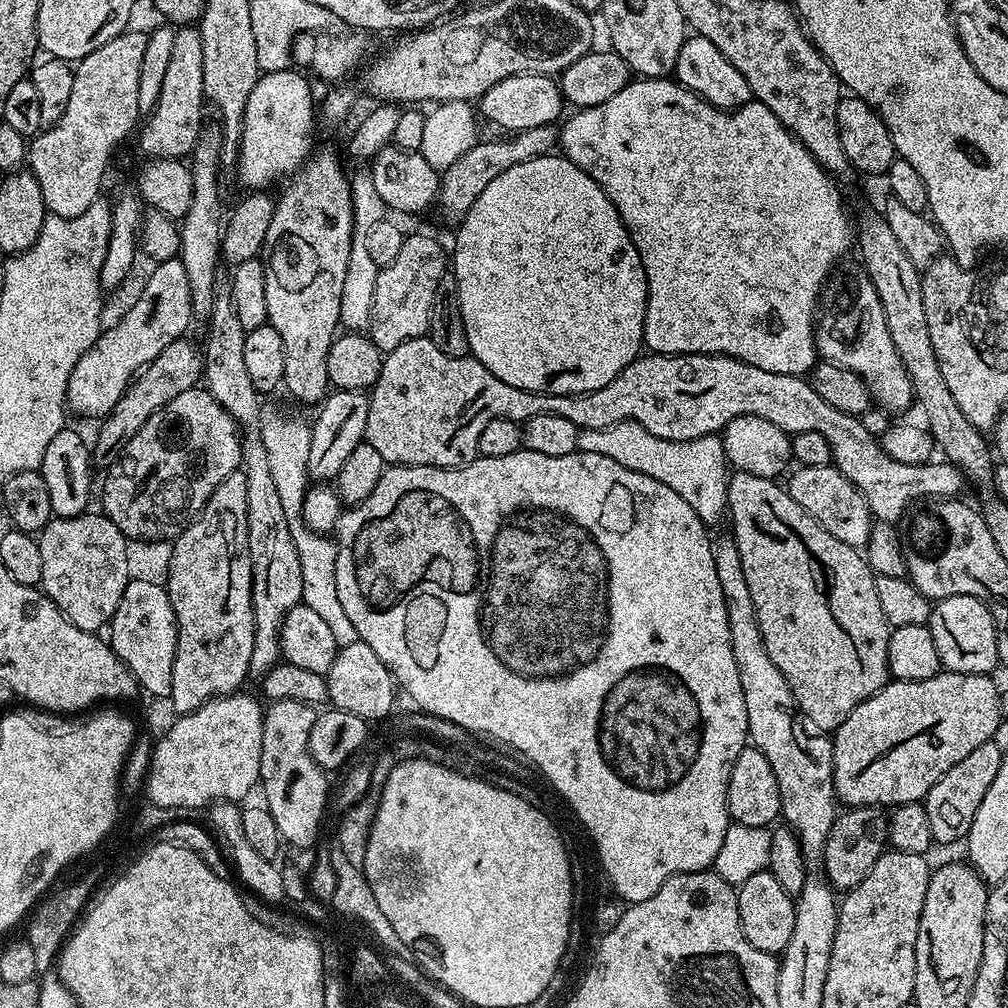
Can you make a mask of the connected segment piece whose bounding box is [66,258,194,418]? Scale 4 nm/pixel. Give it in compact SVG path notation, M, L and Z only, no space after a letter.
M180 259L161 260L155 265L156 268L148 276L148 281L144 284L144 289L136 296L136 301L124 312L124 317L117 322L113 328L105 327L101 331L99 338L78 358L78 366L70 374L68 383L67 407L72 408L80 416L100 416L107 417L108 413L114 410L116 403L122 398L122 394L128 389L134 377L144 369L170 342L181 339L184 332L194 323L192 315L192 299L190 298L190 282L186 276L186 266Z

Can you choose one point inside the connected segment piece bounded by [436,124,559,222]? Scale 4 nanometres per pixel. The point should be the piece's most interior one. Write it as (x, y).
(460, 184)

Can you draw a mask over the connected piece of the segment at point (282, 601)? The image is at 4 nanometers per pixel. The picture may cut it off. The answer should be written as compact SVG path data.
M217 287L216 301L212 303L212 314L207 324L208 349L205 347L202 352L204 358L202 380L208 392L222 406L222 410L226 410L226 414L230 414L230 418L234 418L242 429L242 471L246 482L246 538L252 559L252 609L254 610L254 654L250 654L248 671L253 677L262 678L275 664L281 663L280 627L289 610L302 601L302 562L298 562L298 546L294 546L294 538L290 534L290 526L286 522L278 490L274 486L274 478L270 475L266 446L262 446L260 437L262 393L254 386L254 382L250 382L250 374L246 370L245 330L242 322L238 322L236 305L233 304L231 291L227 287Z

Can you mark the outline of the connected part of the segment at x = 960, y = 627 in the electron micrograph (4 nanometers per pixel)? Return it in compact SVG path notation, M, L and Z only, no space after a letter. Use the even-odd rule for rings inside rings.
M951 596L935 601L930 627L934 634L934 646L938 646L938 658L947 671L979 676L995 673L1000 664L996 623L990 610L978 598Z

